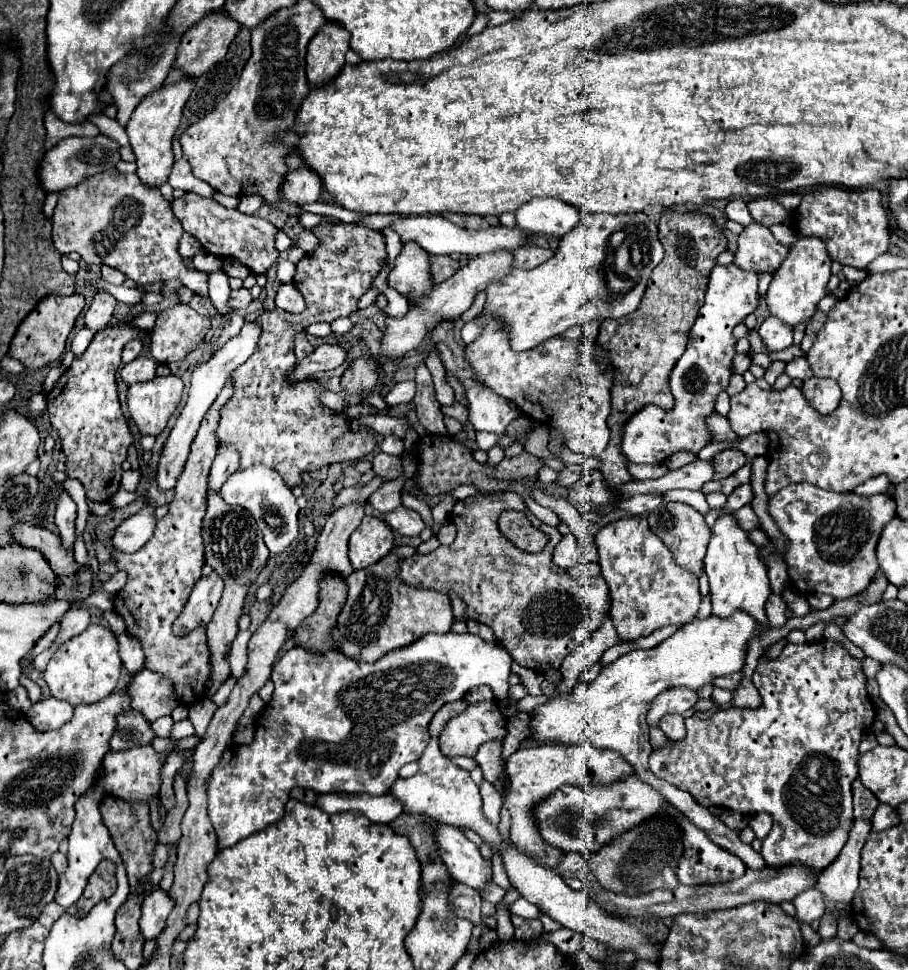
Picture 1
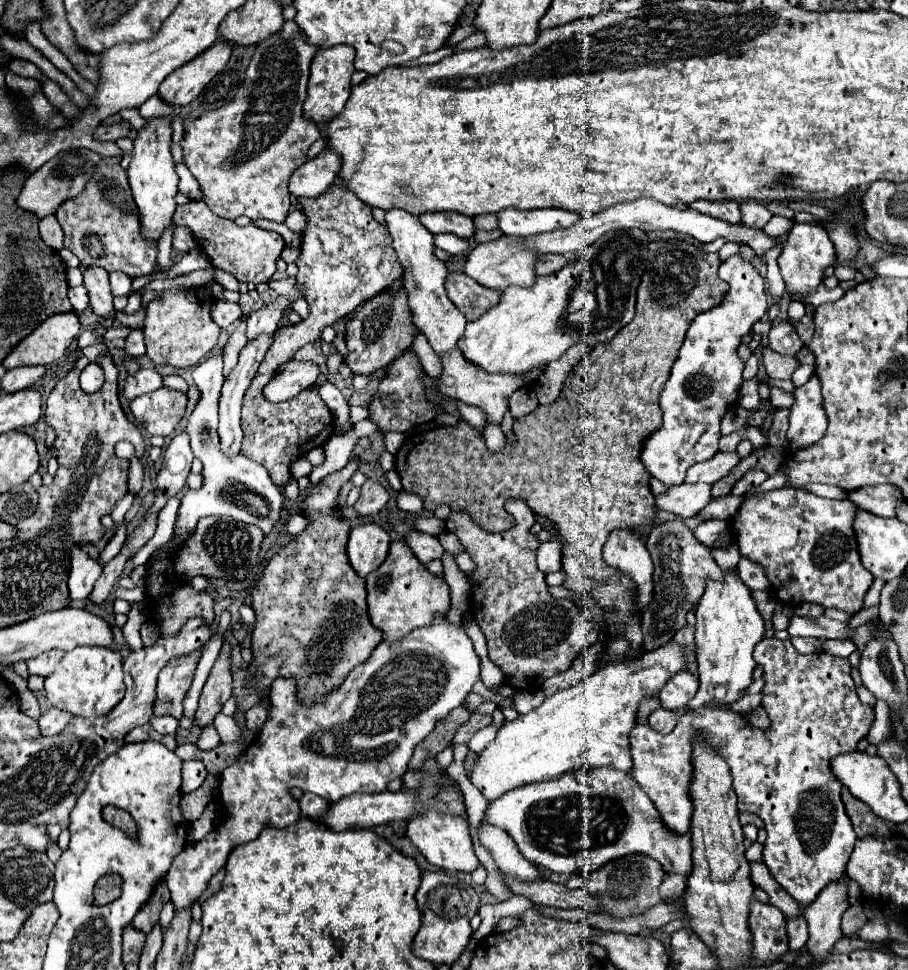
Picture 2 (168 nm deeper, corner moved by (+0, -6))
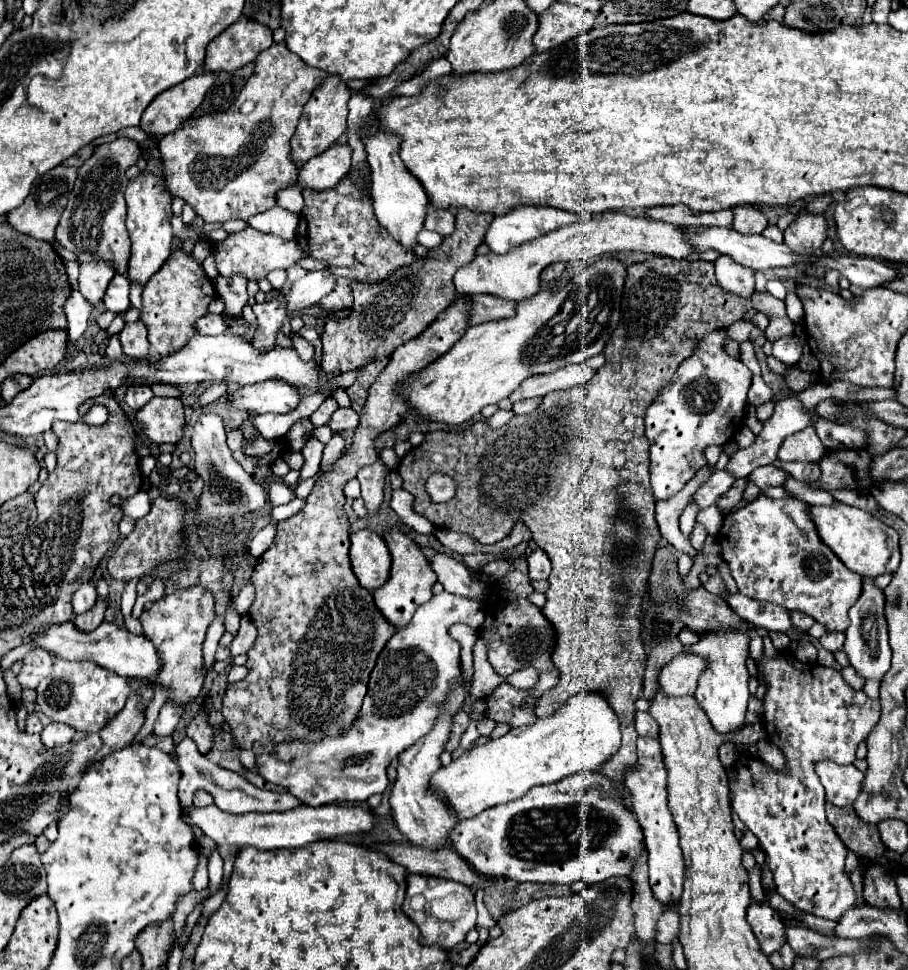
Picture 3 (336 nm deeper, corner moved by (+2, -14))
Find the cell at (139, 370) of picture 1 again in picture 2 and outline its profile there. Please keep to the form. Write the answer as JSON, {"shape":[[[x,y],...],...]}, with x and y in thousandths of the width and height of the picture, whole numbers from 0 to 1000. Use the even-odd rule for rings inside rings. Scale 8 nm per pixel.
{"shape":[[[156,379],[148,386],[143,386],[137,394],[137,408],[141,412],[148,412],[156,406],[163,406],[163,404],[170,404],[178,398],[178,388],[167,381],[167,379]]]}

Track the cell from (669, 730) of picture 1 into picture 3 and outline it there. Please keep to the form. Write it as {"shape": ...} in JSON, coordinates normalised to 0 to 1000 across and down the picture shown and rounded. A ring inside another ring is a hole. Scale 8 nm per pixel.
{"shape":[[[700,734],[700,753],[705,759],[725,759],[725,744],[714,734]]]}

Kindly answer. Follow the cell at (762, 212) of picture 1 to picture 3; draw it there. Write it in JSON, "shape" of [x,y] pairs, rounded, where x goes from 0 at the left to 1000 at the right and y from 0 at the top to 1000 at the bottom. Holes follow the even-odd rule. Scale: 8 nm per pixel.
{"shape":[[[811,212],[806,235],[815,241],[837,241],[844,235],[846,227],[833,212]]]}

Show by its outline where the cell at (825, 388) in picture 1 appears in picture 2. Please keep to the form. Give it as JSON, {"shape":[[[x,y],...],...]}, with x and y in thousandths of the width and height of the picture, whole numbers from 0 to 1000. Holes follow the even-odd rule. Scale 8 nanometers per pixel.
{"shape":[[[896,386],[885,398],[874,404],[877,416],[870,423],[870,441],[866,445],[866,466],[879,466],[910,447],[910,429],[905,421],[903,392]]]}

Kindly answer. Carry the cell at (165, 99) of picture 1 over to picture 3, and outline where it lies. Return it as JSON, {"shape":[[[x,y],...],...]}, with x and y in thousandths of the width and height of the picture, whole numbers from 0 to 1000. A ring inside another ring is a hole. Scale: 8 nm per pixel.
{"shape":[[[156,175],[150,184],[143,186],[139,194],[139,210],[141,210],[141,239],[145,247],[145,264],[143,264],[143,291],[161,293],[167,282],[174,280],[174,276],[187,266],[189,262],[189,200],[181,190],[181,184],[174,184],[165,179],[163,175]]]}

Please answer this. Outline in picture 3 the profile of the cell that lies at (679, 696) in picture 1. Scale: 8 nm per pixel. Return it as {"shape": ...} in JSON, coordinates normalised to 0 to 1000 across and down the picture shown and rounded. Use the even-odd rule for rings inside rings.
{"shape":[[[744,676],[727,693],[727,709],[733,718],[762,718],[769,707],[769,697],[775,691],[775,680],[769,676]]]}

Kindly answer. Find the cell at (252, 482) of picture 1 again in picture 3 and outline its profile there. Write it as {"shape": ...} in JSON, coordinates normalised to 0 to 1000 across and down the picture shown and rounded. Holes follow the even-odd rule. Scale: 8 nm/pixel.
{"shape":[[[225,425],[218,429],[216,437],[211,437],[209,460],[214,472],[214,487],[225,495],[225,503],[218,513],[218,524],[214,532],[216,542],[225,542],[244,534],[271,534],[280,526],[289,526],[295,520],[291,501],[282,497],[282,493],[273,489],[262,474],[258,474],[256,464],[249,460],[249,445],[240,427]]]}

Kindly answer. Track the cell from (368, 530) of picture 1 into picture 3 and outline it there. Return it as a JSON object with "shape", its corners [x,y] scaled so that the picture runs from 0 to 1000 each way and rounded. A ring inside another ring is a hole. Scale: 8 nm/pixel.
{"shape":[[[394,546],[385,553],[385,579],[388,588],[403,608],[414,608],[427,598],[430,571],[423,555],[410,546]]]}

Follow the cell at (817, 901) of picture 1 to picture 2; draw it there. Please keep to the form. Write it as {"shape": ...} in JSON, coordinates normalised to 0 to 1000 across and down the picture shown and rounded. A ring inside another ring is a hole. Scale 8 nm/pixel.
{"shape":[[[881,944],[877,948],[868,948],[868,975],[870,979],[881,979],[890,969],[888,948]]]}

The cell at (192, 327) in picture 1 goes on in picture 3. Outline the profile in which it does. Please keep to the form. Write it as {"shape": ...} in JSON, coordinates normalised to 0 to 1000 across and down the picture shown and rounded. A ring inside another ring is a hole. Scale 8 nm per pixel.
{"shape":[[[200,258],[192,260],[183,268],[183,272],[161,291],[156,301],[154,330],[163,338],[165,371],[174,371],[174,367],[187,367],[187,363],[196,363],[196,359],[200,359],[200,355],[205,355],[209,346],[218,344],[214,334],[220,326],[229,324],[229,315],[236,305],[236,293],[225,282],[222,274]]]}

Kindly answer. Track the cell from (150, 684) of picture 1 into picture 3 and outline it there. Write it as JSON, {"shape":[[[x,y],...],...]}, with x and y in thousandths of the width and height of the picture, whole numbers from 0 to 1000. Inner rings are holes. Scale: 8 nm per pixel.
{"shape":[[[222,604],[196,606],[192,612],[185,612],[170,621],[163,629],[156,631],[154,641],[159,645],[159,656],[172,664],[178,687],[172,697],[172,707],[185,709],[185,724],[194,728],[205,728],[209,722],[218,720],[225,707],[225,674],[222,664],[227,660],[227,649],[236,639],[236,614]]]}

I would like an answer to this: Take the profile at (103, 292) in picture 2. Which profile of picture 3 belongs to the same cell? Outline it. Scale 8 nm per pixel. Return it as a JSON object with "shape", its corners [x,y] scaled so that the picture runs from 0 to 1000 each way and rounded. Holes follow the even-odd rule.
{"shape":[[[99,270],[88,274],[88,287],[86,287],[86,299],[88,303],[101,313],[108,315],[112,311],[112,305],[117,303],[117,297],[126,285],[126,274],[119,270]]]}

